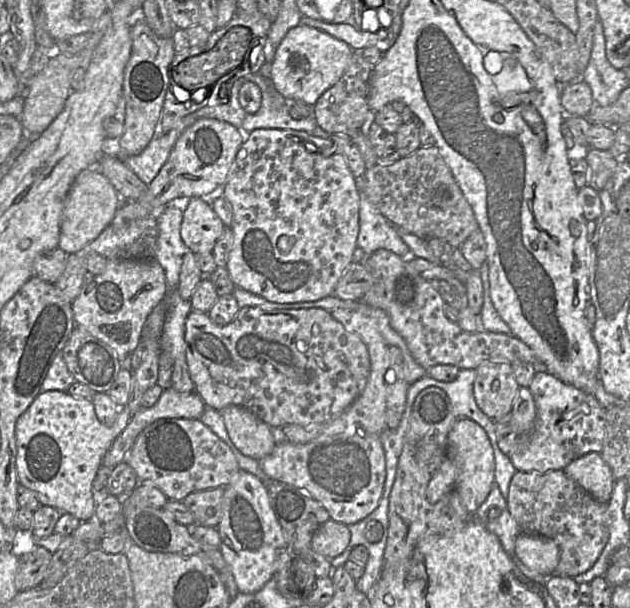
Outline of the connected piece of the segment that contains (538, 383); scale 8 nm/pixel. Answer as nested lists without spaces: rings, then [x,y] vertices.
[[[539,368],[529,387],[534,398],[537,417],[532,430],[519,436],[511,450],[510,459],[519,472],[546,473],[563,470],[573,460],[603,450],[606,413],[593,394],[566,384]]]

